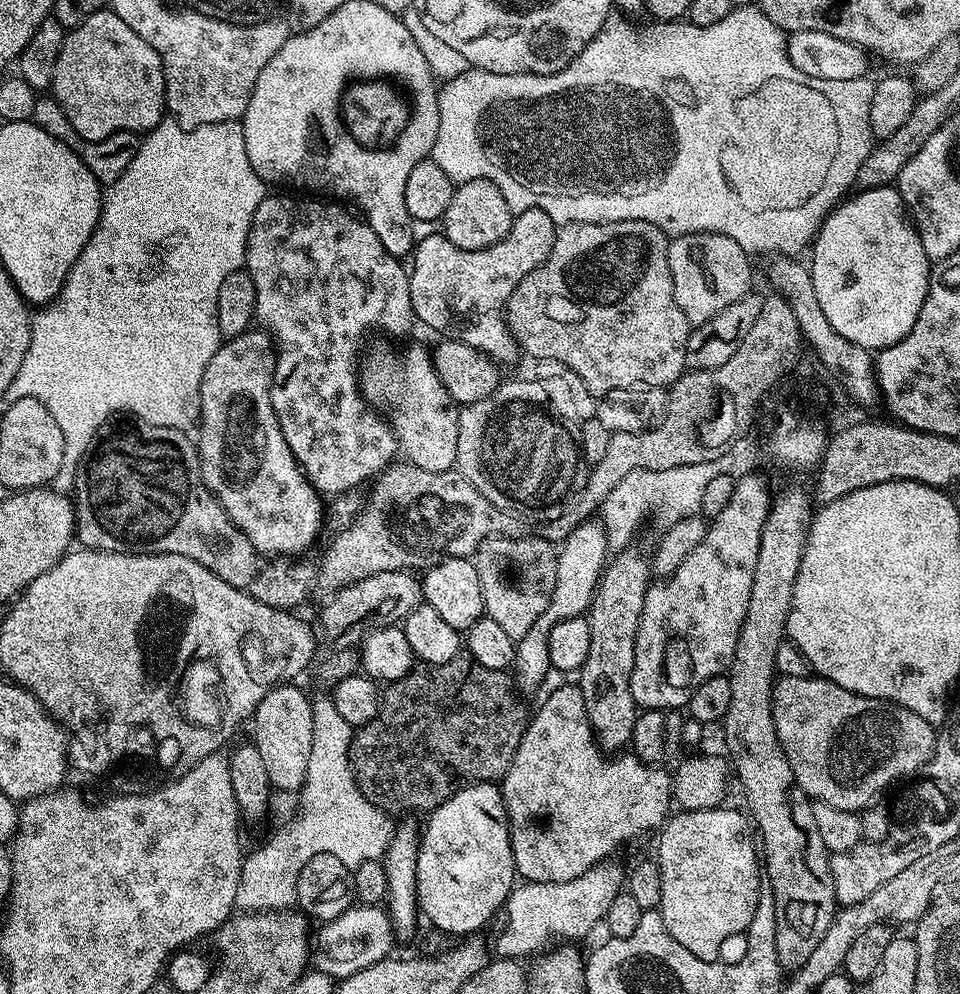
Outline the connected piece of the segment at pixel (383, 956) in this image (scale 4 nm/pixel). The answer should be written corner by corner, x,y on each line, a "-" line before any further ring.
357,903
345,910
338,918
321,923
320,933
315,933
310,948
310,964
315,971
333,978
343,978
374,966
379,960
387,960
393,955
392,919
383,907
374,904

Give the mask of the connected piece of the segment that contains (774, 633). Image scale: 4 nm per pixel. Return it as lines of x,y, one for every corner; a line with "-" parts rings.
788,488
772,501
766,524
762,526
758,562
754,565
754,586
750,586
750,606
746,606
746,618
742,622
742,630
738,630
734,658
726,673
730,682
730,710
726,710
722,721
724,744
728,747
730,764
734,769
735,779
737,776
744,787
744,796
748,799
747,811
762,841
762,864
766,869
766,882
772,887
776,907
776,953
781,969
788,974
799,970
806,963
806,958
810,958
810,953
816,949
818,942
822,942
826,930
830,930
830,922
838,911
832,861
826,842
822,842
818,835
818,825
814,822
812,813
813,801
809,800
808,795
798,786
794,770
790,770
790,762
778,742
772,717
772,685
777,675
776,654
778,646
786,640
794,582
800,569
800,559
804,553
808,526
812,523
813,515
813,501
809,493
804,493
800,488

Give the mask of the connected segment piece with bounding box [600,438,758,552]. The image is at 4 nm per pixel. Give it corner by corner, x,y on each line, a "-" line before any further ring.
748,438
744,442
737,440
732,443
726,454
710,462
688,463
686,466
670,467
668,470
660,471
632,470
618,482
600,509
600,522
609,547
616,552
629,547
633,543
632,538
649,515
655,516
660,528
673,525
684,517
697,515
700,512
703,491
711,479
718,478
720,473
726,473
735,480
740,479
757,469
757,460
756,444

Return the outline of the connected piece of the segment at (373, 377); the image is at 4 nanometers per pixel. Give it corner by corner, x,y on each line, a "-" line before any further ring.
412,344
399,360
392,352
376,352
358,368
360,391
369,405
388,408
398,448
407,463
431,472
453,471
458,450
460,408
444,386
432,365
432,353
420,344

